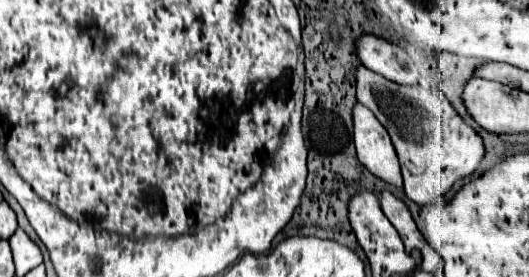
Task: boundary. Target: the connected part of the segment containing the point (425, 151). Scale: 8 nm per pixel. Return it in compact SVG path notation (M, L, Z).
M361 65L357 69L357 101L371 109L391 135L401 163L405 195L417 205L433 205L443 199L455 181L473 175L485 157L483 137L461 119L441 91L397 85Z

